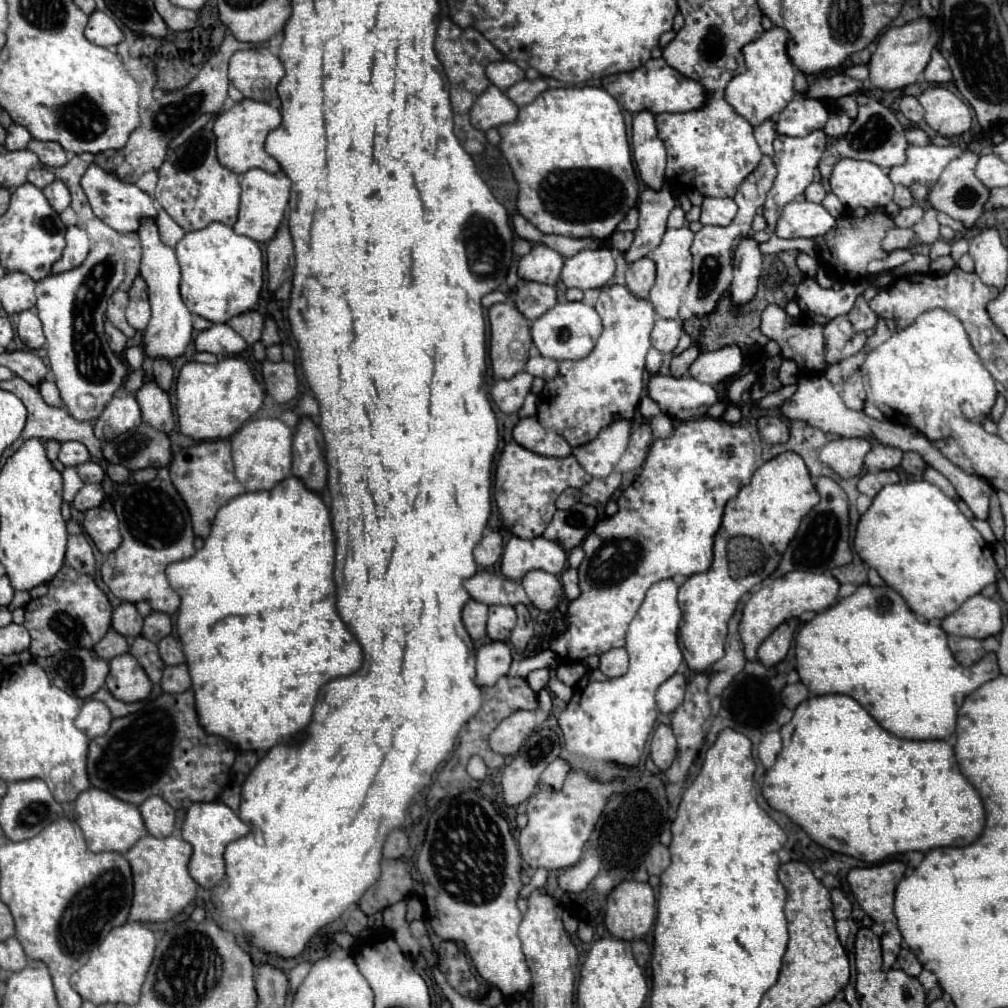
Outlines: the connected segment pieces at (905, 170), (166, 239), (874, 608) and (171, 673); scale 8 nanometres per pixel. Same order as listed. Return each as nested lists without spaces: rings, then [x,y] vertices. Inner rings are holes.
[[[930,144],[928,148],[910,146],[906,162],[896,168],[890,168],[888,176],[894,184],[910,186],[914,182],[920,182],[926,188],[932,188],[932,184],[936,184],[944,168],[960,154],[962,154],[960,146],[948,146],[948,148],[940,148],[934,144]]]
[[[160,210],[158,212],[158,218],[156,218],[156,226],[158,226],[158,232],[160,232],[160,238],[166,246],[176,246],[182,238],[184,238],[184,230],[164,212]]]
[[[870,584],[858,586],[852,596],[838,600],[834,606],[818,612],[806,622],[795,637],[795,657],[800,680],[812,694],[844,692],[860,702],[884,730],[910,740],[944,740],[952,736],[964,696],[1000,674],[994,652],[986,654],[974,666],[960,666],[952,656],[946,632],[940,626],[920,622],[896,590]]]
[[[178,664],[178,666],[166,666],[164,676],[162,676],[162,690],[170,694],[178,694],[190,688],[190,676],[188,676],[188,666]]]

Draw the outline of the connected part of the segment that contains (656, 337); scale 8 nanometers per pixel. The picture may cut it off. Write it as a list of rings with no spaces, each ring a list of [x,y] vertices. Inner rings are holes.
[[[658,318],[656,326],[652,330],[652,346],[660,352],[672,352],[680,340],[682,326],[678,320],[666,320]]]

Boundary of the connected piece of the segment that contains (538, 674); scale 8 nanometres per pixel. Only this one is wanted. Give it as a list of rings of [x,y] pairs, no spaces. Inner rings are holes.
[[[540,668],[540,670],[534,670],[528,674],[528,684],[532,686],[534,692],[540,692],[542,688],[546,688],[548,680],[550,680],[550,670],[548,668]]]

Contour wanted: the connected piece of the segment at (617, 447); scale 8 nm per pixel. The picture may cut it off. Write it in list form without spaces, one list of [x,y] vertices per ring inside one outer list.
[[[618,420],[604,428],[592,442],[574,448],[572,456],[592,478],[606,478],[628,446],[630,422]]]

